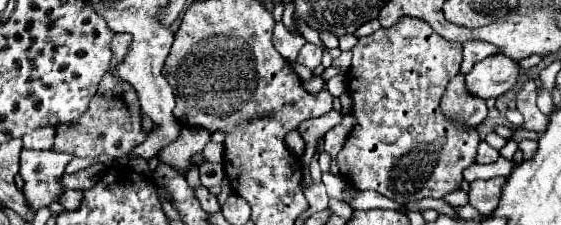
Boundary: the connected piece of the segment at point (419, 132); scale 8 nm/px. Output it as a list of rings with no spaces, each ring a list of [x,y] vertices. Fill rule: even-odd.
[[[404,16],[390,28],[380,28],[372,36],[360,38],[352,48],[352,54],[348,94],[352,98],[352,116],[356,124],[350,130],[344,148],[336,156],[340,176],[360,190],[380,192],[398,204],[422,198],[442,198],[456,190],[462,182],[462,170],[474,162],[480,144],[480,136],[472,126],[448,118],[440,108],[448,82],[460,72],[462,44],[442,38],[420,18]]]

